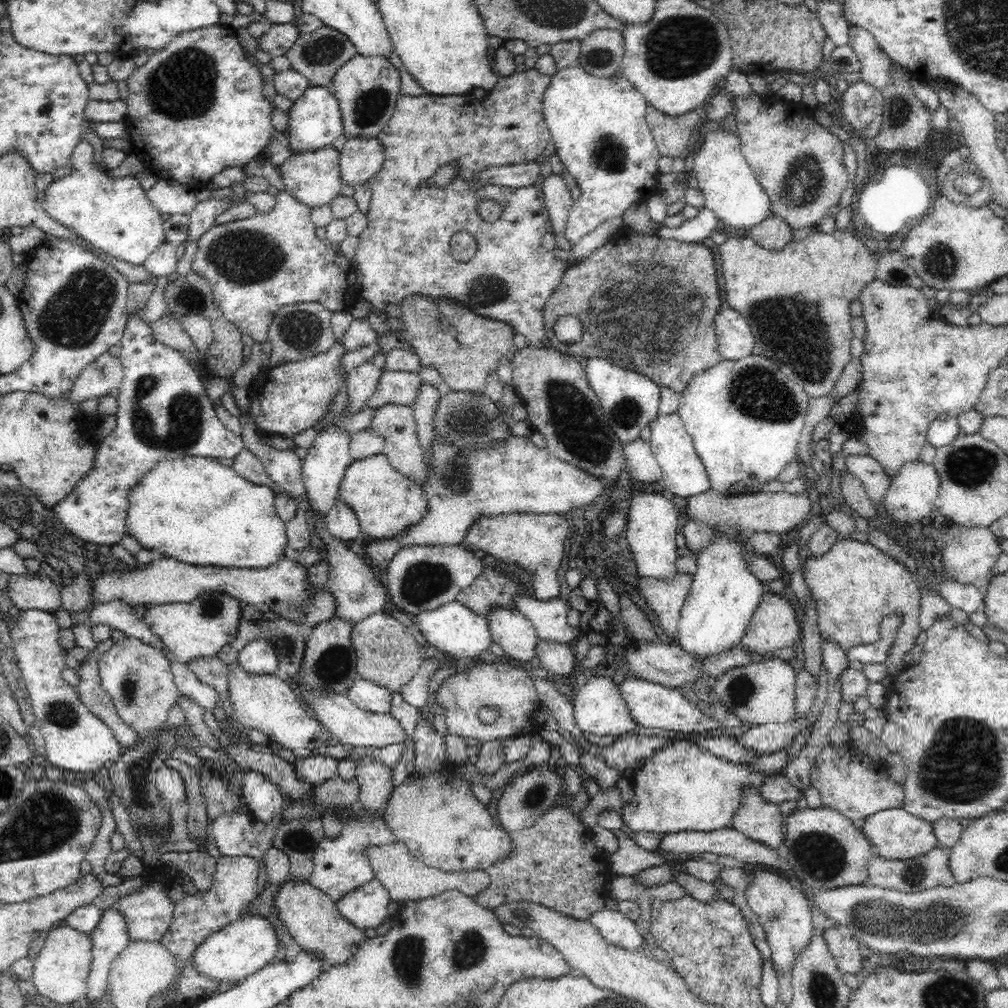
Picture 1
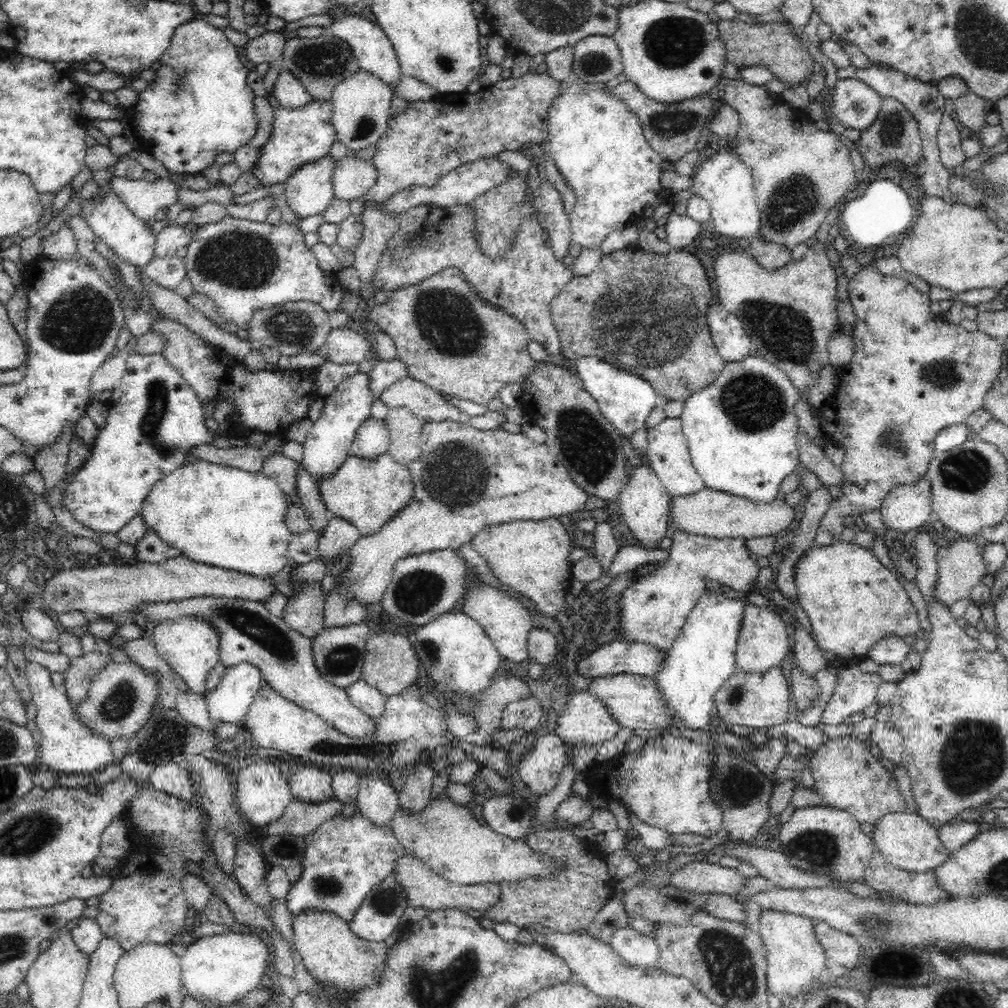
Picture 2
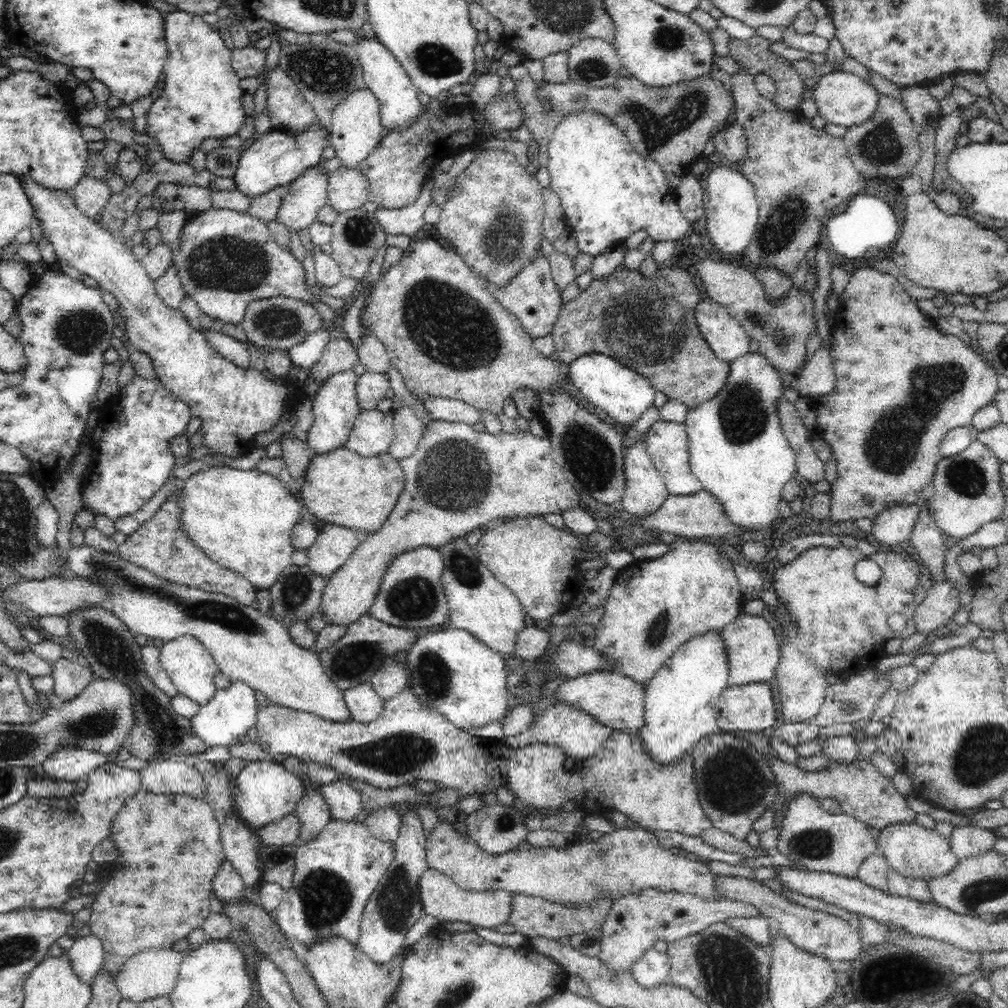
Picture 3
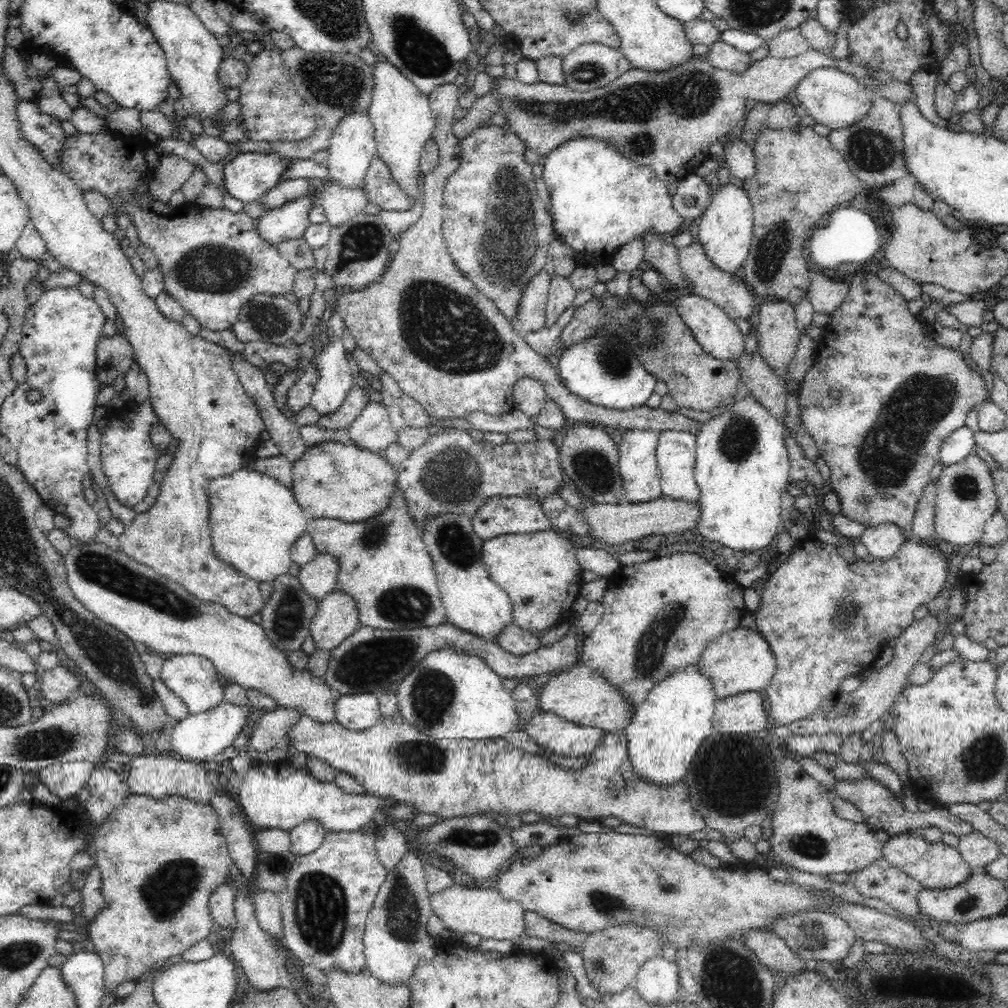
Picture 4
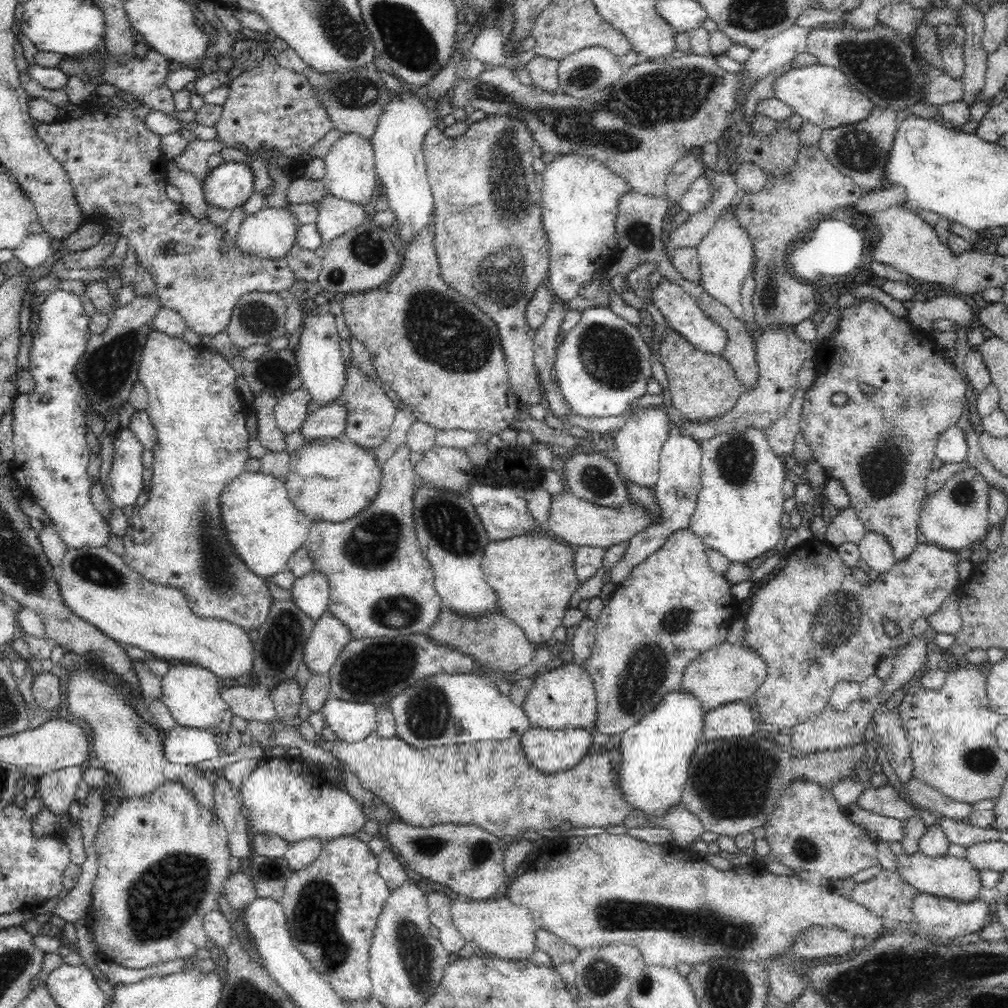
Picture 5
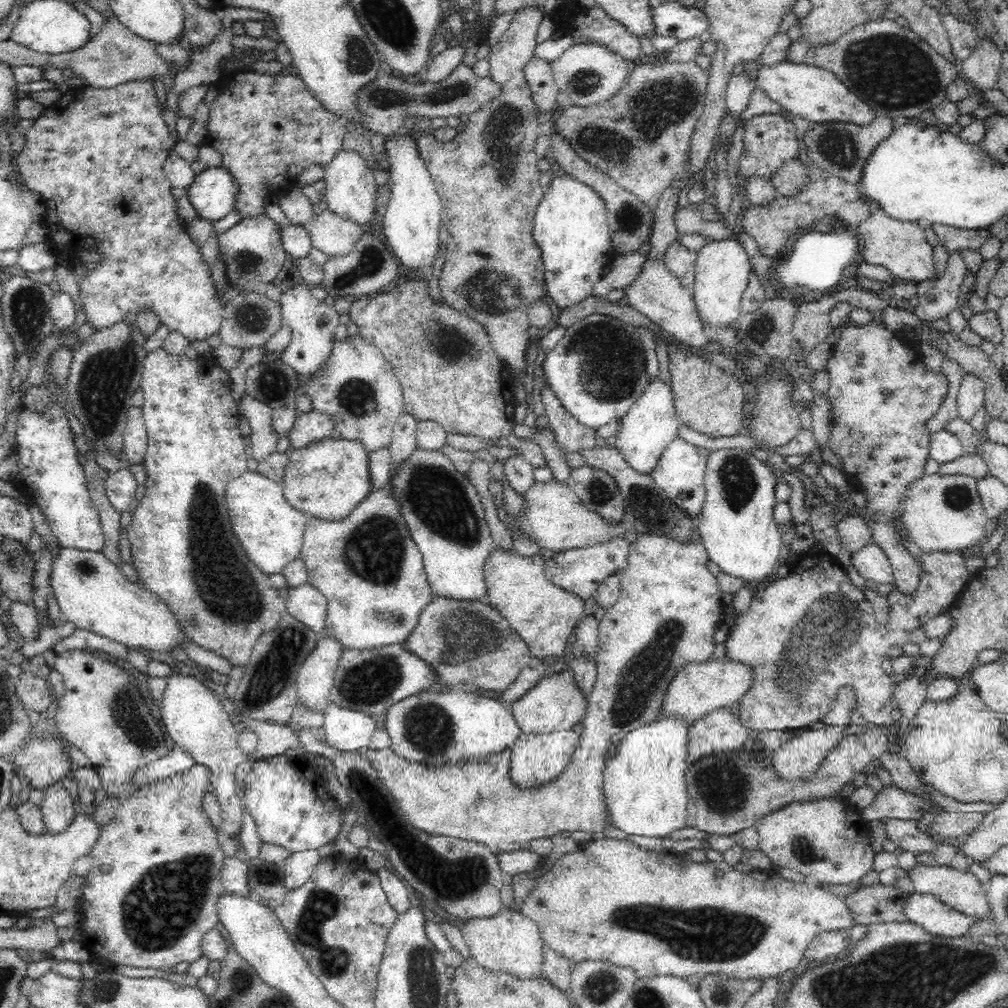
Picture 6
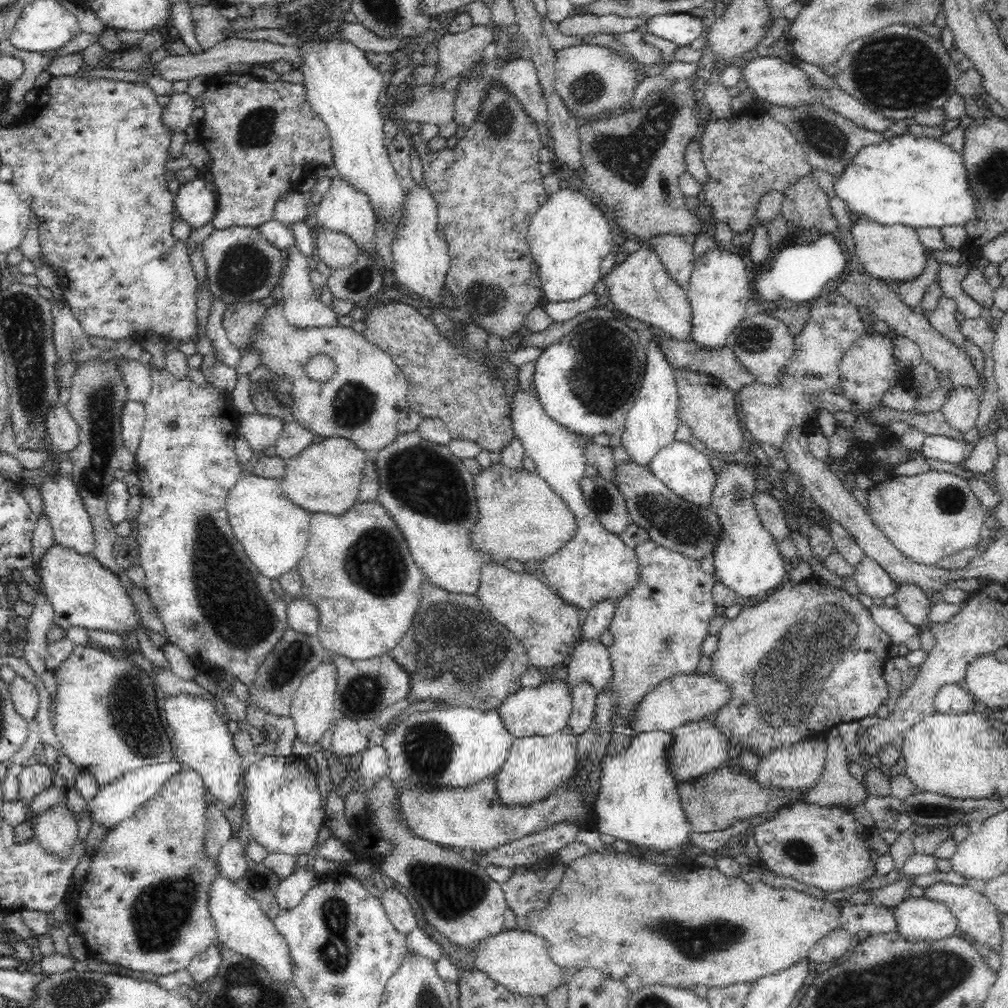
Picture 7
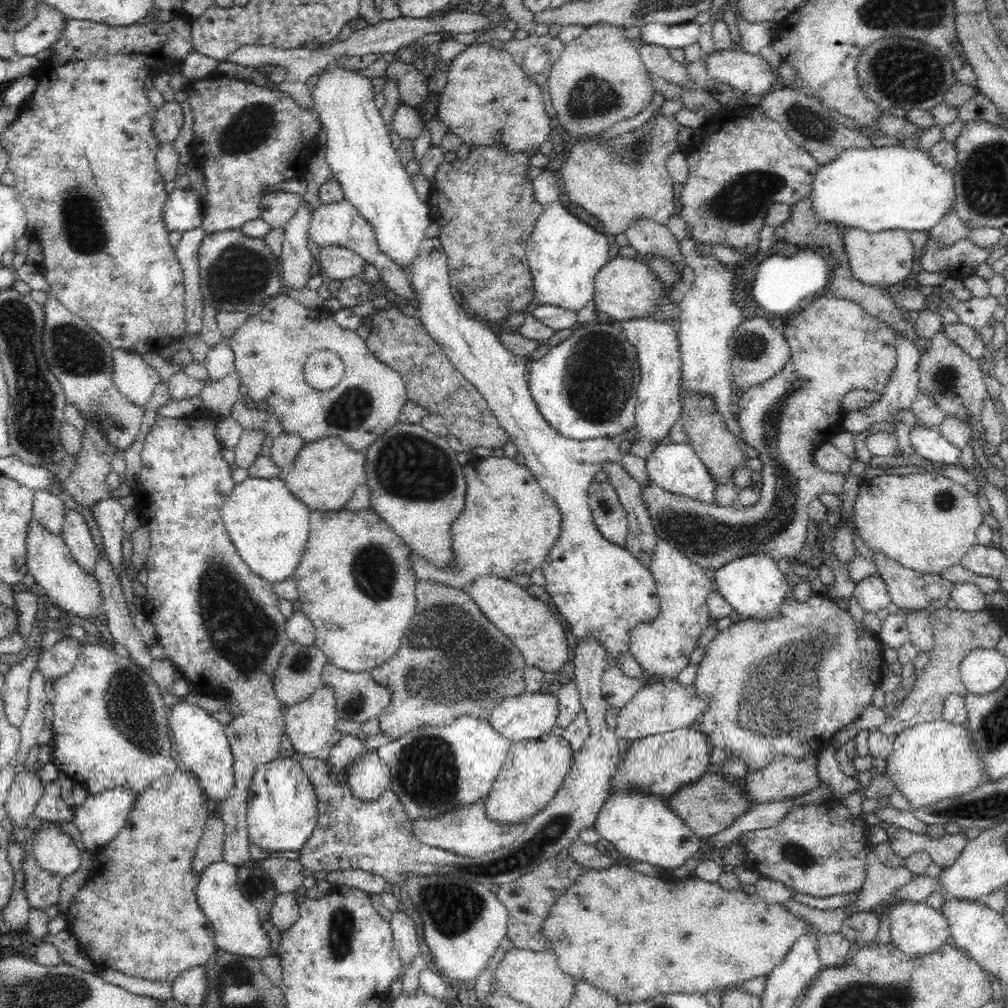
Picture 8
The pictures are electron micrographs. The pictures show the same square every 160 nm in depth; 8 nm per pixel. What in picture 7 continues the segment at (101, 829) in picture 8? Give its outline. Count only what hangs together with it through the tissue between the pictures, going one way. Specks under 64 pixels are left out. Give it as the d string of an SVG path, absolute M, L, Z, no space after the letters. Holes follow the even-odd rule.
M176 761L168 764L156 764L154 766L144 766L134 772L126 772L118 780L102 787L92 797L86 799L86 809L91 824L94 822L104 826L107 830L115 827L120 821L129 819L134 815L137 808L146 804L158 790L181 768L181 764Z

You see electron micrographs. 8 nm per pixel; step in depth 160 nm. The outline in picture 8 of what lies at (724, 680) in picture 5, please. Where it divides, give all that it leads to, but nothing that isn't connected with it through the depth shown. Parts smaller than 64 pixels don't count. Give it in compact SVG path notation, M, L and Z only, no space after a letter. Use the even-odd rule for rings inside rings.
M673 679L658 681L639 689L635 696L620 708L614 734L619 740L634 742L647 736L687 728L702 716L708 708L708 701L699 698L692 686L684 687Z

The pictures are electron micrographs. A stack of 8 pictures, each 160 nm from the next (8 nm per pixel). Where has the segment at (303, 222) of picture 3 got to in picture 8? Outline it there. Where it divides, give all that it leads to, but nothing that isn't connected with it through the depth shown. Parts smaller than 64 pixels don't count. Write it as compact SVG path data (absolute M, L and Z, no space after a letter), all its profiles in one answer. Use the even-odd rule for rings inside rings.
M226 230L205 235L197 253L201 294L205 305L216 311L247 312L252 304L263 305L267 300L274 299L283 293L279 260L273 256L264 239L246 237L240 230Z

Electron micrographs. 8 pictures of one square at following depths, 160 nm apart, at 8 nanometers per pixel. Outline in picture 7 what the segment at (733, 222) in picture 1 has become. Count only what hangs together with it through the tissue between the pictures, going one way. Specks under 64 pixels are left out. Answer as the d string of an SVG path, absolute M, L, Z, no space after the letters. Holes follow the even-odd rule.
M714 248L695 262L686 289L692 309L689 340L702 349L718 352L726 347L728 335L752 312L755 295L746 278L745 264L739 257Z

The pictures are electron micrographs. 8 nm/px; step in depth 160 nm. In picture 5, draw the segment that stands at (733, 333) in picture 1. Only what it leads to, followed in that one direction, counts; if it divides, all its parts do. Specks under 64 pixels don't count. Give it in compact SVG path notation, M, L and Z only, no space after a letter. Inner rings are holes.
M662 277L658 286L651 291L649 300L664 315L668 328L676 331L693 347L700 349L708 356L719 356L722 350L724 350L724 346L726 346L724 329L721 329L720 326L714 324L710 318L704 315L700 307L695 304L695 301L682 287L674 285L672 281L668 281L668 278Z

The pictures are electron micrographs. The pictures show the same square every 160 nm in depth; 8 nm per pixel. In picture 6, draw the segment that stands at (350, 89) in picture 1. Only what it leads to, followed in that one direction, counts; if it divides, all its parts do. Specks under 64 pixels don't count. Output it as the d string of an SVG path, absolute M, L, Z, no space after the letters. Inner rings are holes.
M340 150L324 170L323 201L326 202L326 209L343 220L358 224L361 228L371 222L376 202L377 185L374 183L374 175L369 172L370 168L366 161L358 155L358 152Z

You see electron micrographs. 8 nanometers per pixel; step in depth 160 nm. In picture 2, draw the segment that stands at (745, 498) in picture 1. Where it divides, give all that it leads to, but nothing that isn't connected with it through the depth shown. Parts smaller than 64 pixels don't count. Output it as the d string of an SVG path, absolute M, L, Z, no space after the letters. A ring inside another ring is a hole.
M704 488L691 495L672 497L668 516L676 529L688 534L717 539L750 539L772 536L788 528L795 511L777 500L770 504L753 504L750 500Z

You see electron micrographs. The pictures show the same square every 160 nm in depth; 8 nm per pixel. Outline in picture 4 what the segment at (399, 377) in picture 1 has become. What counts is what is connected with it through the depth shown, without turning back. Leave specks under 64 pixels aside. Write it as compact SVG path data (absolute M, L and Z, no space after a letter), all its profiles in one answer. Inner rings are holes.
M514 408L511 413L505 415L489 415L481 412L473 412L467 421L472 428L485 432L498 432L498 434L508 434L516 430L534 430L536 422L521 410Z

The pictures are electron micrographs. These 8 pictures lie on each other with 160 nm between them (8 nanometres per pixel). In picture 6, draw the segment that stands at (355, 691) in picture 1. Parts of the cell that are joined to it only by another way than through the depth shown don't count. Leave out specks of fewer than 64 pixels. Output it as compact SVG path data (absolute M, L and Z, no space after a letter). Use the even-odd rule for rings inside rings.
M330 703L323 716L324 742L342 753L360 751L370 745L377 728L366 714L352 712Z

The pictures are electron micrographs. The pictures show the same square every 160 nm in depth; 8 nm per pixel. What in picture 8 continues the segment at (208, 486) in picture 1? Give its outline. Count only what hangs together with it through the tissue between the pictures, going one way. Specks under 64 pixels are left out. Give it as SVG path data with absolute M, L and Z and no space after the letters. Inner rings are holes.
M246 477L233 487L228 502L220 511L230 540L254 574L270 584L294 579L309 539L310 508L292 495L283 477Z

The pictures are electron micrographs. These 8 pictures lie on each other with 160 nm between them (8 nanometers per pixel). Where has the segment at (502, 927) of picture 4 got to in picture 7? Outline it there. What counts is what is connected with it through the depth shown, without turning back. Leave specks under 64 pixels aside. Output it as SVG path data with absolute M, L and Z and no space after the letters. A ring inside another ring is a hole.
M504 929L478 943L474 953L475 968L514 994L544 999L551 990L564 984L562 968L552 962L546 941L532 932Z

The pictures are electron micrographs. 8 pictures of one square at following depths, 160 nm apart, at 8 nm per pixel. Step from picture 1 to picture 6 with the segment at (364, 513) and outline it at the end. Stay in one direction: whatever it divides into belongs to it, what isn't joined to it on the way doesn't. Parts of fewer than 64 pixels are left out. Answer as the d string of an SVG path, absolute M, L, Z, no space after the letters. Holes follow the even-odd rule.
M335 436L292 450L287 453L289 461L283 476L283 496L292 507L308 517L342 520L371 492L368 456L369 452L360 440Z

